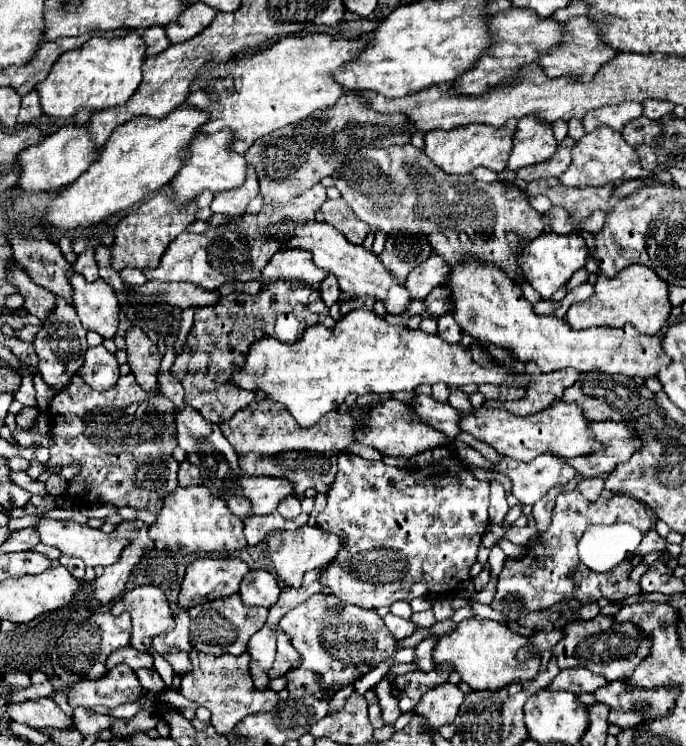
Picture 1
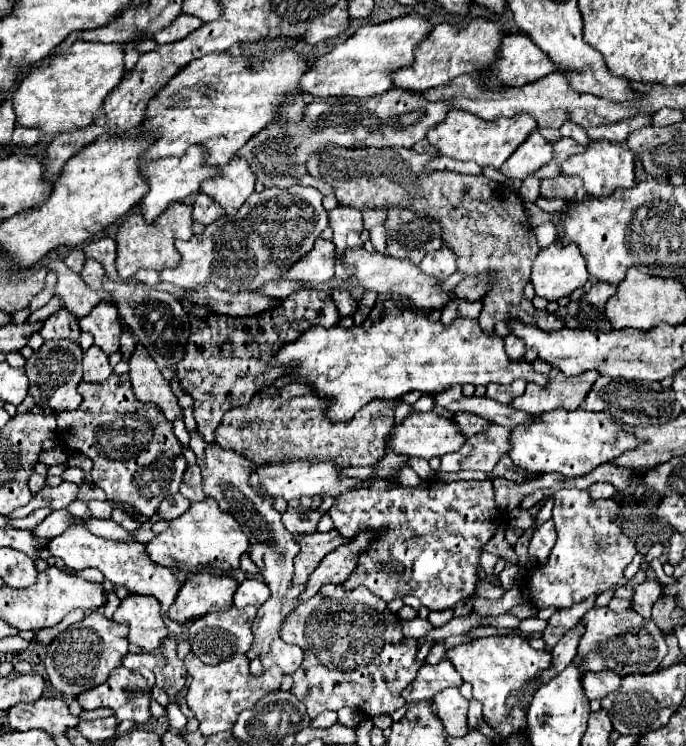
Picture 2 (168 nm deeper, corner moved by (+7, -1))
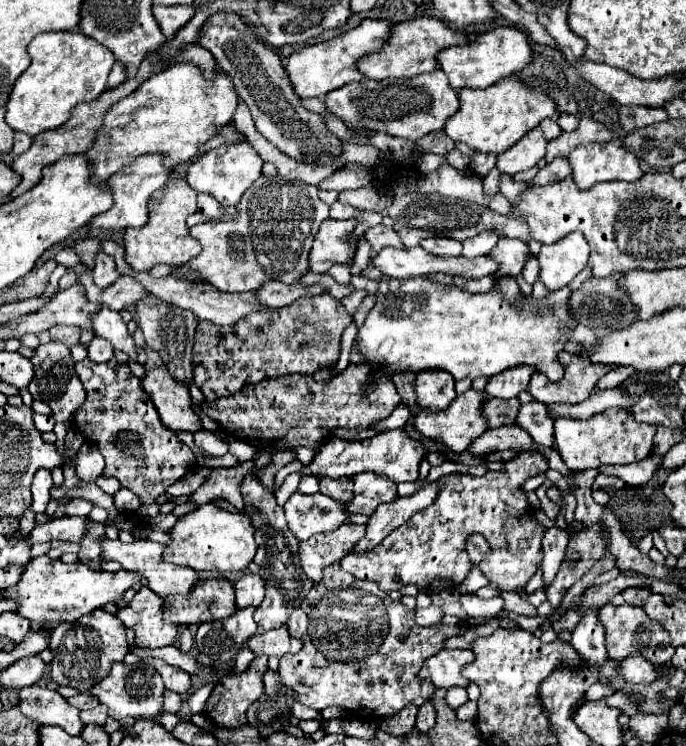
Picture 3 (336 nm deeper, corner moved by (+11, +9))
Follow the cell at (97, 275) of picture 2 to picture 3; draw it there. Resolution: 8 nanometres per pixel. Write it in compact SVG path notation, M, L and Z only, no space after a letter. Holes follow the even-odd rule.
M98 252L98 254L96 254L96 260L94 260L92 276L94 276L94 282L96 282L100 288L106 288L106 286L110 286L120 274L118 274L116 268L114 268L114 260L112 260L108 254Z

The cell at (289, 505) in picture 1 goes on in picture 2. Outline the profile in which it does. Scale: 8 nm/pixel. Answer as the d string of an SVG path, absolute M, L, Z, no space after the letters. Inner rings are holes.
M290 506L290 508L282 514L282 522L284 522L284 526L286 526L292 534L296 534L296 536L300 536L300 534L314 534L322 516L324 516L324 512L314 510L314 508Z

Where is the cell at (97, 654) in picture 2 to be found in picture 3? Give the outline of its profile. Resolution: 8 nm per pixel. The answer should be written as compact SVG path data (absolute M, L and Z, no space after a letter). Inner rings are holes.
M98 608L90 612L88 616L82 616L80 620L74 622L64 622L58 624L52 634L50 634L50 644L48 644L52 656L50 662L50 676L56 684L66 684L82 690L92 688L98 684L104 676L108 676L112 662L122 662L128 644L126 644L126 628L124 624L110 612Z

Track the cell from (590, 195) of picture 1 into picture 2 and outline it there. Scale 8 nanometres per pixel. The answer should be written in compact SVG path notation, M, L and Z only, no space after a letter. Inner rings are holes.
M558 174L556 178L544 178L540 196L544 198L562 198L562 200L574 200L576 194L582 188L582 180L576 176Z

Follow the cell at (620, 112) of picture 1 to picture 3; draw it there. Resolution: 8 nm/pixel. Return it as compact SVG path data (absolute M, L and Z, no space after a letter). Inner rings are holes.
M622 106L620 108L620 126L624 132L634 132L636 128L664 122L668 120L666 112L662 108L648 108L648 106Z

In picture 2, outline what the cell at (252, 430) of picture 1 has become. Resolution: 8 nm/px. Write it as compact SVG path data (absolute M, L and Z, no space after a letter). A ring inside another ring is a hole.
M286 384L282 388L264 388L254 396L256 406L240 406L224 414L216 428L216 444L234 450L256 466L268 462L328 462L334 460L340 468L370 466L386 452L386 434L394 426L396 400L374 400L364 406L350 422L332 422L324 414L324 402L304 384Z

